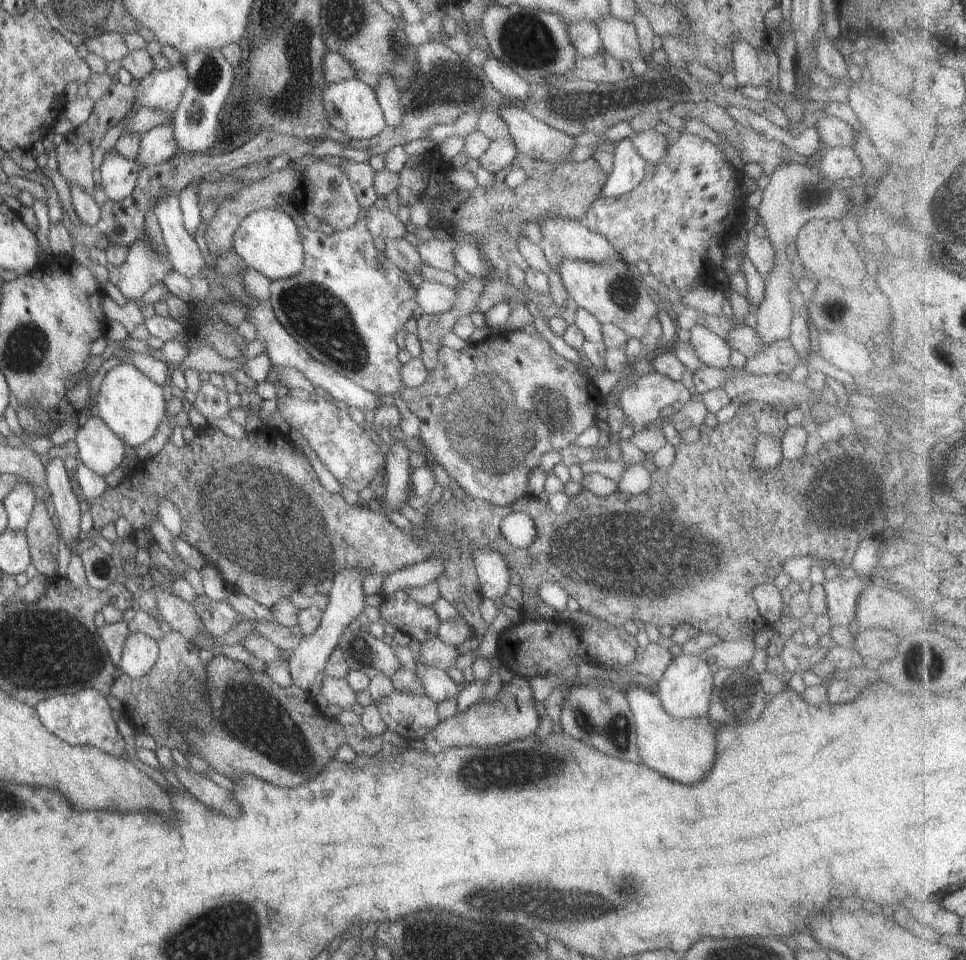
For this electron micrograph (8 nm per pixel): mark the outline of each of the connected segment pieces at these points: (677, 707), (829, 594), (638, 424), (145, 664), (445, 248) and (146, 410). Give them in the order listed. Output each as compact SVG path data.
M681 653L672 658L652 689L659 697L661 708L669 716L678 719L705 717L712 691L712 674L709 665L699 655Z
M855 575L839 576L822 584L827 604L825 616L832 625L848 626L854 620L857 596L865 588L865 582Z
M647 373L637 378L632 377L632 381L620 392L618 406L623 411L626 422L631 425L635 432L639 432L649 423L653 424L659 421L662 408L675 401L687 402L693 396L694 394L687 387L684 387L680 380L672 381L659 373Z
M129 633L123 641L117 668L119 673L138 679L149 672L157 657L157 645L150 636L143 633Z
M452 235L447 239L437 239L433 236L429 240L421 241L416 246L420 261L424 265L451 272L453 266L457 265L452 255L455 241Z
M130 364L107 366L99 392L92 401L92 414L97 415L123 444L135 447L155 434L159 422L167 415L162 385L151 382L139 369Z

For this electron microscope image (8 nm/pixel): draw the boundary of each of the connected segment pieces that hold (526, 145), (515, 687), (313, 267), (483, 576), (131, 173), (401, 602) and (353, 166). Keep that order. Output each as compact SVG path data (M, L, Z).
M501 105L496 113L508 128L517 153L531 160L556 163L568 158L574 138L533 118L517 105Z
M511 675L503 681L502 687L491 701L477 701L463 712L440 720L422 738L425 751L432 755L451 747L497 747L531 736L539 726L528 679Z
M359 216L356 223L349 227L348 229L343 229L340 231L333 230L333 234L326 236L322 233L322 230L318 228L317 230L311 230L307 227L298 228L298 233L300 236L300 243L302 246L303 260L300 271L288 279L275 279L269 285L269 296L268 305L273 311L275 318L279 321L279 324L293 337L295 342L298 342L304 349L305 352L316 361L322 362L340 374L345 378L348 378L351 382L359 385L361 388L376 394L378 397L382 394L395 394L397 390L402 390L402 382L400 381L400 366L402 365L399 360L397 360L397 352L399 349L395 345L394 334L397 330L403 329L403 324L409 320L409 318L417 318L419 315L423 314L421 308L417 306L414 299L415 289L409 283L409 277L402 270L399 270L391 261L385 258L385 255L378 251L372 244L372 236L366 229L363 216Z
M477 547L472 550L472 561L483 599L503 596L509 589L511 572L501 553Z
M109 149L102 158L96 172L96 183L103 188L107 200L123 200L132 190L138 177L135 160Z
M395 591L382 598L378 611L380 617L396 630L420 643L436 636L440 620L430 605L422 605L402 591Z
M344 160L340 168L347 175L360 208L370 206L378 196L373 186L374 171L369 166L369 163Z

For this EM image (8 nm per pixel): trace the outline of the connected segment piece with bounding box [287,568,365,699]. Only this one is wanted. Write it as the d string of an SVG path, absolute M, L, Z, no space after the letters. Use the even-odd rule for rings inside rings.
M344 568L333 575L333 582L327 602L322 610L320 623L311 634L305 635L292 650L287 660L292 684L307 692L307 696L314 699L319 694L320 682L324 676L324 664L333 649L338 646L338 640L345 627L355 619L365 608L365 594L361 590L361 579L365 576L360 570Z

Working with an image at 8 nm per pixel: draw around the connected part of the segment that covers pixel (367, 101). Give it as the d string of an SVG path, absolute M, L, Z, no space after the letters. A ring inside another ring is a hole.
M355 77L343 79L331 84L321 91L323 112L328 126L343 132L350 139L365 140L380 134L386 126L382 110L374 95L374 90Z

